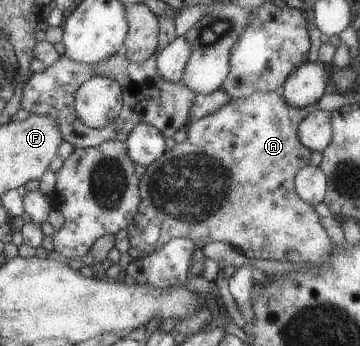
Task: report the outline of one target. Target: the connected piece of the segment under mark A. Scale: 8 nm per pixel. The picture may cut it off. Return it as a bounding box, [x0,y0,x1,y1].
[126,90,330,265]

